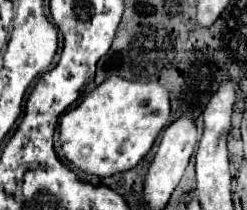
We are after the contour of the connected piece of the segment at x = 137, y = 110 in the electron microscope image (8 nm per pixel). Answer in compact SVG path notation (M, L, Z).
M119 76L99 84L79 106L61 116L59 136L67 160L77 168L109 176L131 170L151 150L157 134L171 122L169 92L159 82L129 82Z

